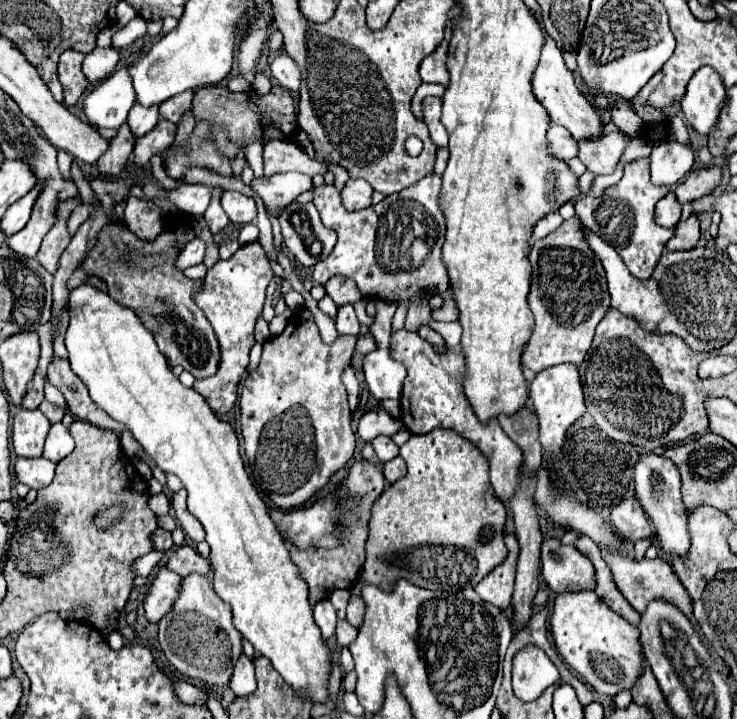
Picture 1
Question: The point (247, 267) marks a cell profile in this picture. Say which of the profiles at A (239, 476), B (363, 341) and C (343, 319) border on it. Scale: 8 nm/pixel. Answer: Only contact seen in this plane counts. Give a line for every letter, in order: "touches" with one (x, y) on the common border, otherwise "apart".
A: touches (205, 400)
B: apart
C: apart

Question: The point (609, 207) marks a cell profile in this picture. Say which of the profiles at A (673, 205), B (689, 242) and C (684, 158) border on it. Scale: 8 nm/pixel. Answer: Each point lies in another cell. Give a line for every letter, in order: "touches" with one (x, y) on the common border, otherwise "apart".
A: touches (654, 213)
B: touches (669, 239)
C: touches (650, 178)

